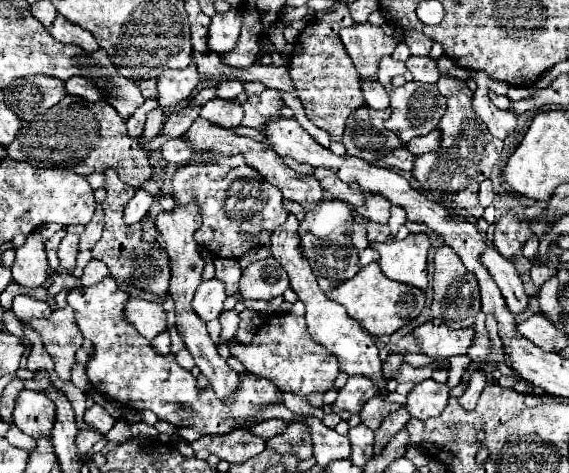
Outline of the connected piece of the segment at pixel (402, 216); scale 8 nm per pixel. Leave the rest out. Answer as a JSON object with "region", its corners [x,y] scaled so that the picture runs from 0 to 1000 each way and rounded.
{"region":[[[689,438],[685,446],[685,467],[682,467],[682,480],[689,484],[689,497],[699,493],[699,480],[714,471],[714,446],[707,446],[703,438]]]}

